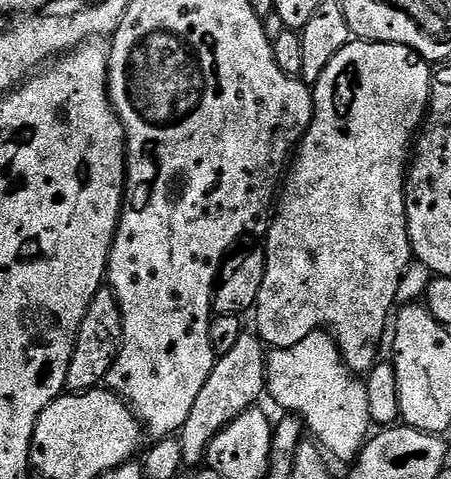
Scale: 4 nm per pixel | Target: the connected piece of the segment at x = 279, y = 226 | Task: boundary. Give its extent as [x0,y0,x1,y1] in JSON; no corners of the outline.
[254,39,433,374]

